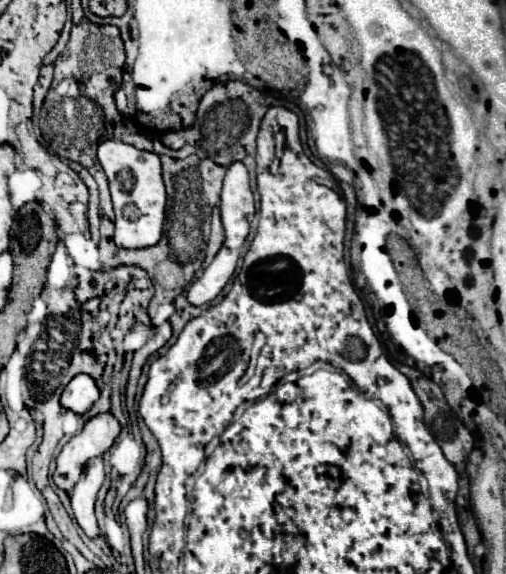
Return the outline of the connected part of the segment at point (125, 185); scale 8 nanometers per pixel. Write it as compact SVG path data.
M106 140L98 146L98 162L102 164L110 182L110 194L116 214L116 232L114 232L116 246L126 250L156 246L162 238L164 206L166 206L166 188L162 182L162 168L158 154L138 150L120 140Z

